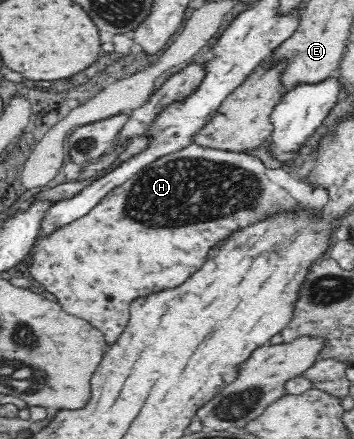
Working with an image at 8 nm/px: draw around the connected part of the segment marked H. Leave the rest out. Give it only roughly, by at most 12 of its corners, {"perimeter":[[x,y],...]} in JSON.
{"perimeter":[[192,143],[38,236],[27,277],[110,345],[136,298],[298,202]]}

